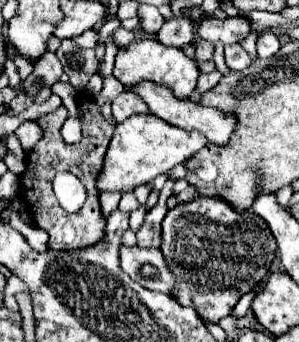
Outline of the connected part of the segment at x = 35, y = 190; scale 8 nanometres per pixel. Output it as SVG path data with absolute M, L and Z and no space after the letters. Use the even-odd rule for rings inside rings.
M81 92L77 100L79 108L79 120L83 126L83 138L77 144L65 144L61 140L62 121L69 117L68 110L61 105L55 112L48 113L47 116L39 118L37 124L43 128L45 136L39 140L39 144L31 150L27 156L27 166L25 172L19 176L19 198L25 202L27 212L31 214L33 222L49 232L49 248L51 250L77 250L87 244L95 244L95 240L103 238L103 228L105 228L105 218L101 216L99 208L99 190L95 188L95 172L99 172L99 164L103 164L103 152L107 152L107 144L113 136L115 130L115 120L103 118L95 98L89 92ZM67 170L75 174L87 188L87 202L83 204L83 210L75 214L67 214L65 210L59 208L53 190L49 186L51 178L55 172Z

